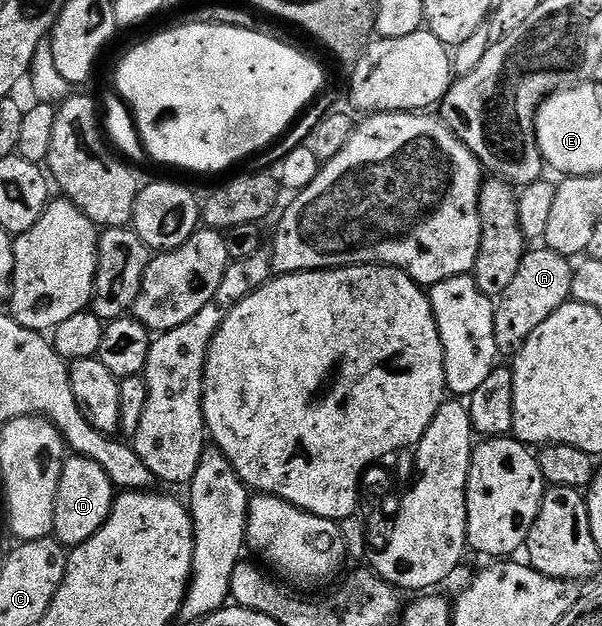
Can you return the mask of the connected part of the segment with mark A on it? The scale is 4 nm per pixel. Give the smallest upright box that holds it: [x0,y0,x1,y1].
[494,247,574,358]

